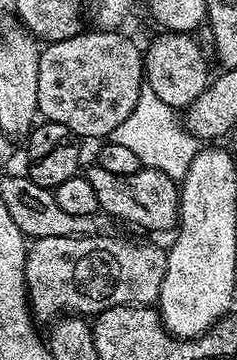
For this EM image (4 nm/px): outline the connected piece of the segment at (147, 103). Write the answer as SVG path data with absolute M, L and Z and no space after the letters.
M147 83L139 92L138 102L135 103L134 110L130 111L129 118L118 124L111 132L108 141L129 148L138 156L141 166L162 171L175 181L183 180L194 155L200 150L200 142L188 129L185 129L177 112L162 102Z

